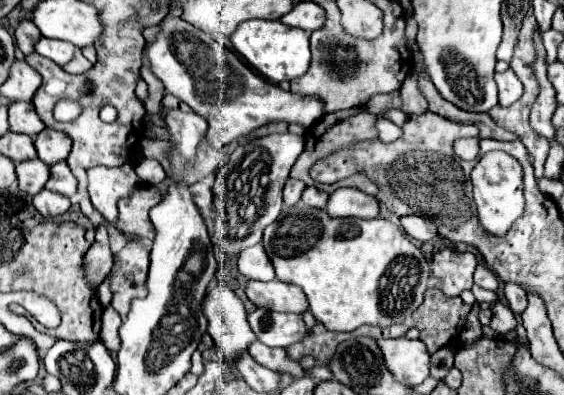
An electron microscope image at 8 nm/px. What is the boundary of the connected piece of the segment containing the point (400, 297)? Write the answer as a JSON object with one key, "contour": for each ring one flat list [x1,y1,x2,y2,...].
{"contour":[[302,203,284,207,280,217,264,229,264,249,270,257,276,279,304,289,310,311,330,331,354,331,362,325,390,327,404,323,422,303,428,289,430,265,410,237,388,219,334,219,324,209,306,207]]}

